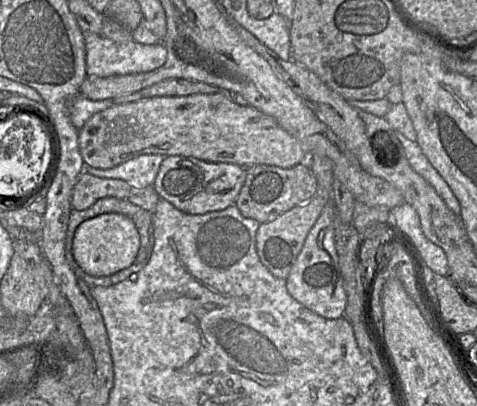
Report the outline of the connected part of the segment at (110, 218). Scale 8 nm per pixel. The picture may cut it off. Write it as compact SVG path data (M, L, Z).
M105 213L82 222L74 235L72 254L79 267L88 275L103 277L128 268L137 256L140 238L133 221L122 214Z

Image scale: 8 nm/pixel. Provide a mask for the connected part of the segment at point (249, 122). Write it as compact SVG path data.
M221 93L152 97L105 109L94 114L79 130L79 148L84 163L99 169L109 169L144 154L181 155L241 167L264 164L281 168L305 162L308 156L301 144L274 118L254 106L239 105Z

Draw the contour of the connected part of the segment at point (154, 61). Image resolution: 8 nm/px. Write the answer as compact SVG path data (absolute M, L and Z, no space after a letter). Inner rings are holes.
M84 33L84 41L87 76L109 77L149 72L162 67L167 59L167 49L163 43L155 45L141 44L135 41L122 43L95 33Z

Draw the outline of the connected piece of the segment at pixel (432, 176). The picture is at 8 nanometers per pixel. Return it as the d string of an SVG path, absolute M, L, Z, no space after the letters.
M395 130L397 138L403 146L405 156L415 172L421 175L444 200L448 208L460 215L460 203L449 185L429 162L416 141L407 139L401 132Z

